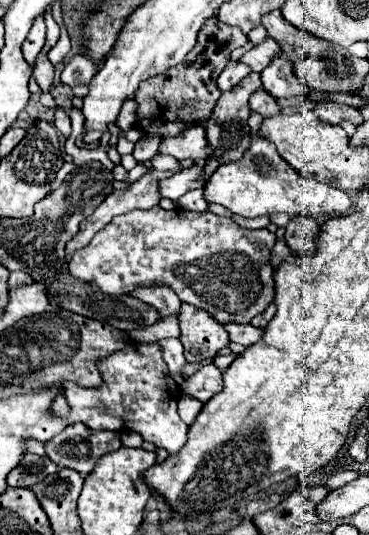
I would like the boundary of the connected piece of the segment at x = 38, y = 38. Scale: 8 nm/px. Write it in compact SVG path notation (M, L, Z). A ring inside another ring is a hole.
M37 18L29 36L27 36L27 40L25 40L25 44L23 44L23 54L31 64L35 62L43 44L45 44L45 22L43 22L43 18Z

